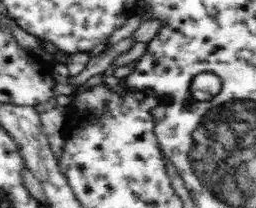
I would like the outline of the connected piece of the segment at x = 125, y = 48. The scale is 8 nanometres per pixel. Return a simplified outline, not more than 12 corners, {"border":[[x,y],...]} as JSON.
{"border":[[122,39],[98,56],[69,82],[78,89],[89,78],[103,75],[134,40]]}

